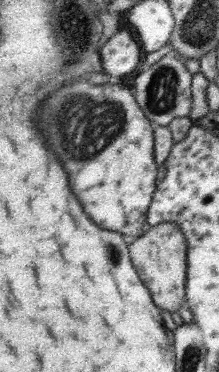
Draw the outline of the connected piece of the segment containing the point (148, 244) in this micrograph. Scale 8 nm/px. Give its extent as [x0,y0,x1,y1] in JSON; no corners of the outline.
[129,222,189,313]

